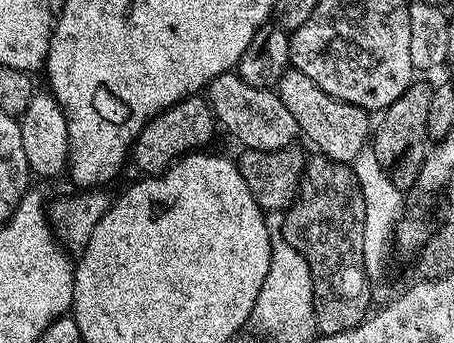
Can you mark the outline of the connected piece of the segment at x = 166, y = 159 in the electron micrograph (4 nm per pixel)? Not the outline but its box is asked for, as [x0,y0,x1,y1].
[131,95,215,175]

